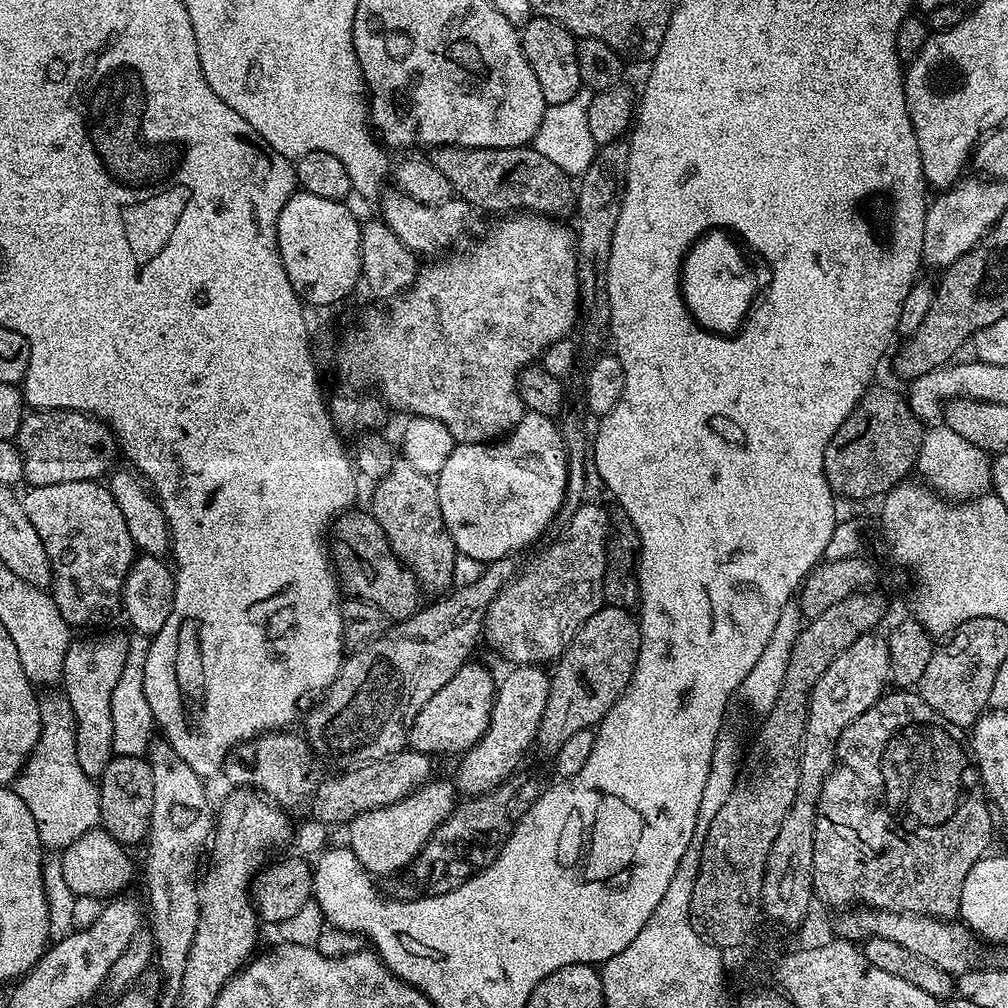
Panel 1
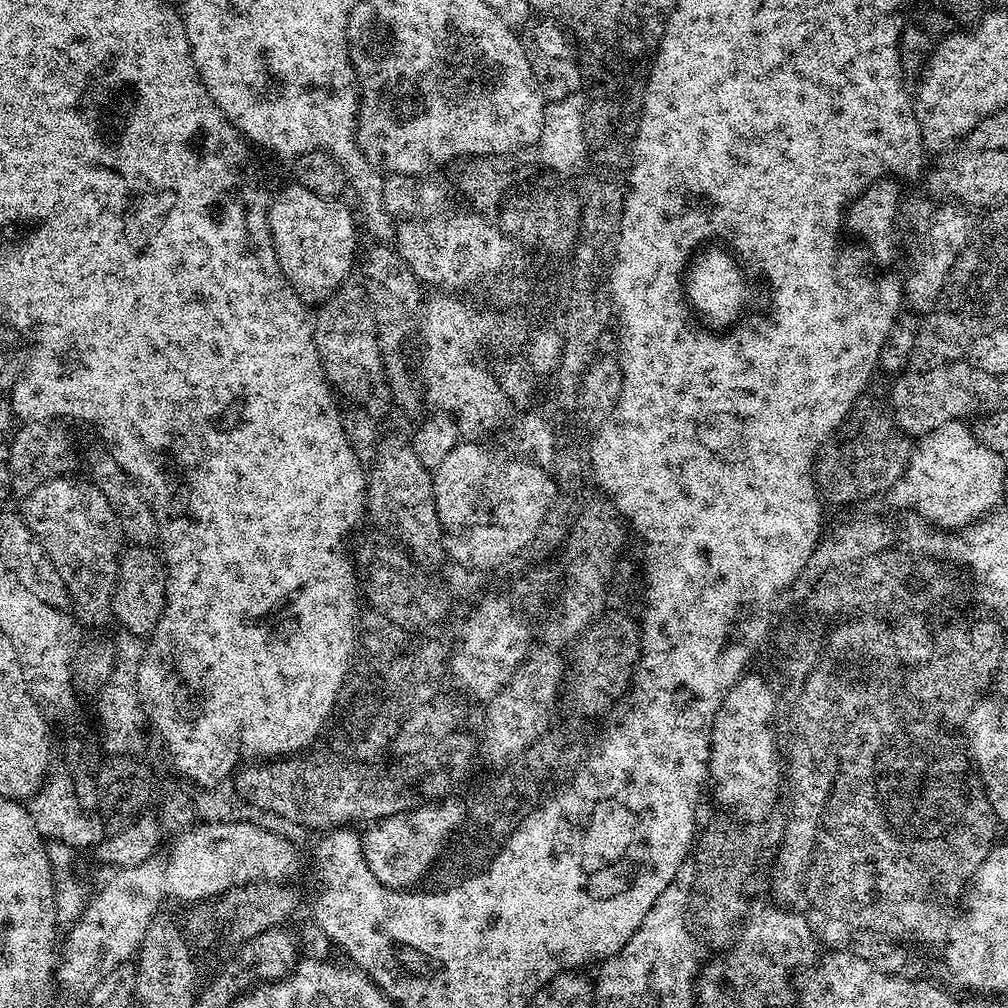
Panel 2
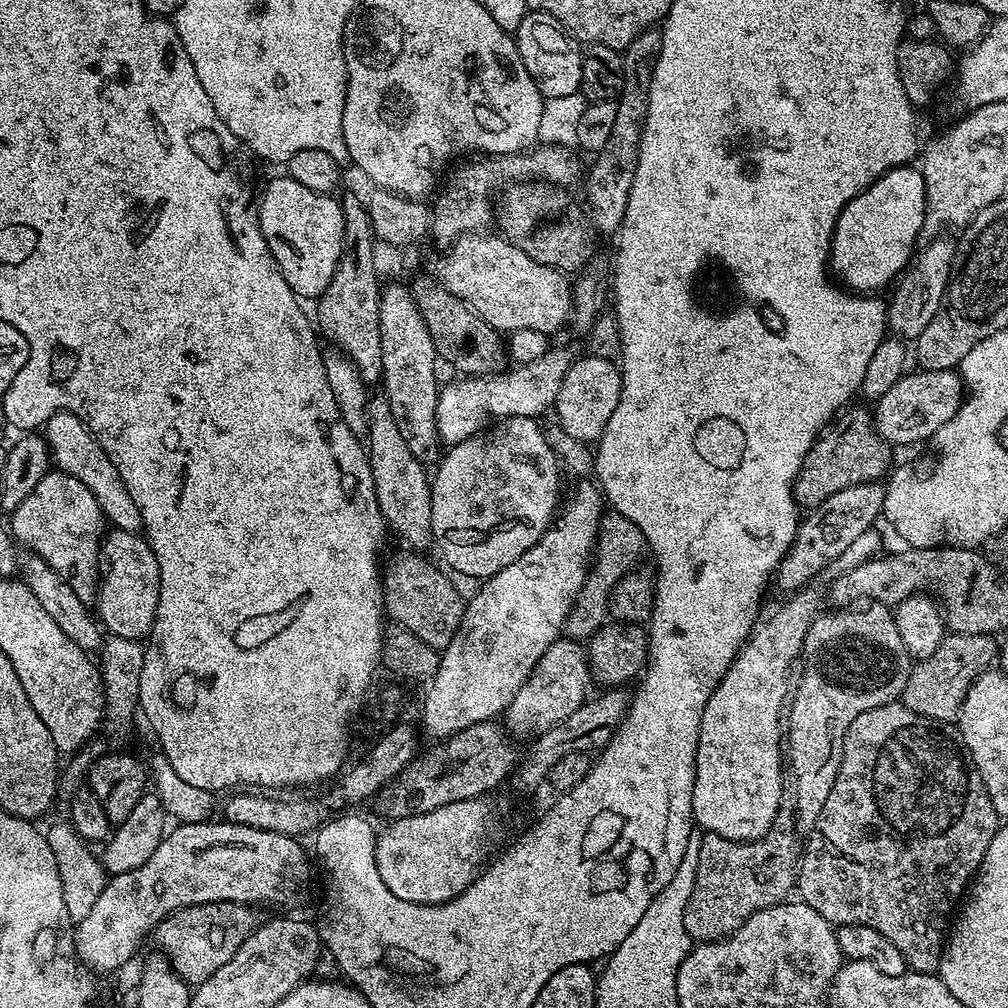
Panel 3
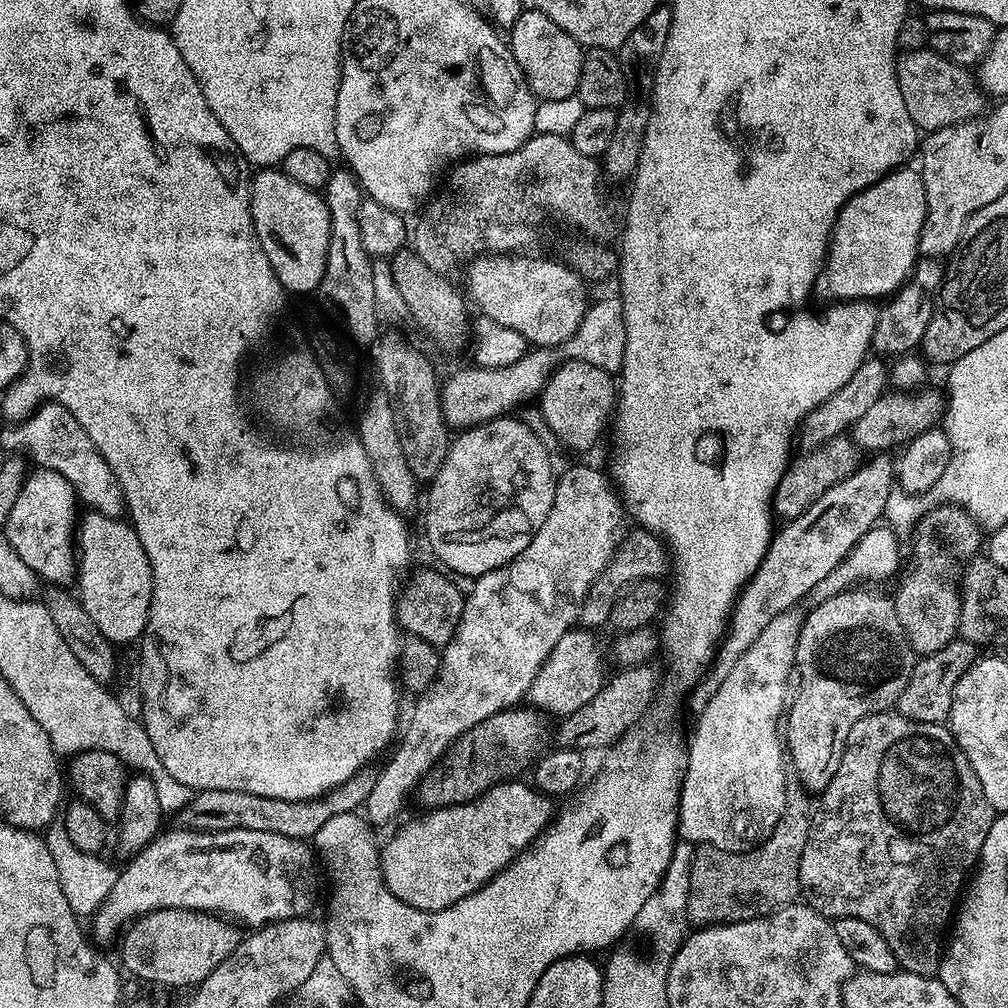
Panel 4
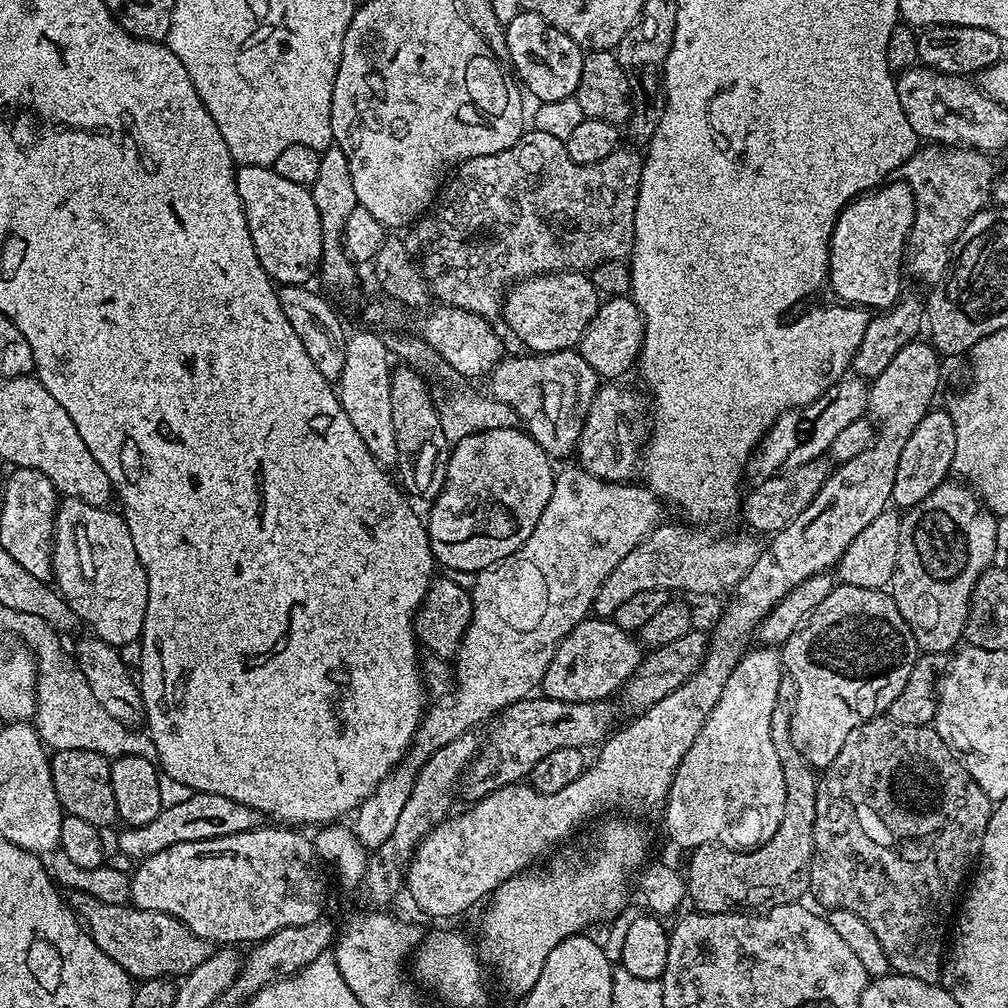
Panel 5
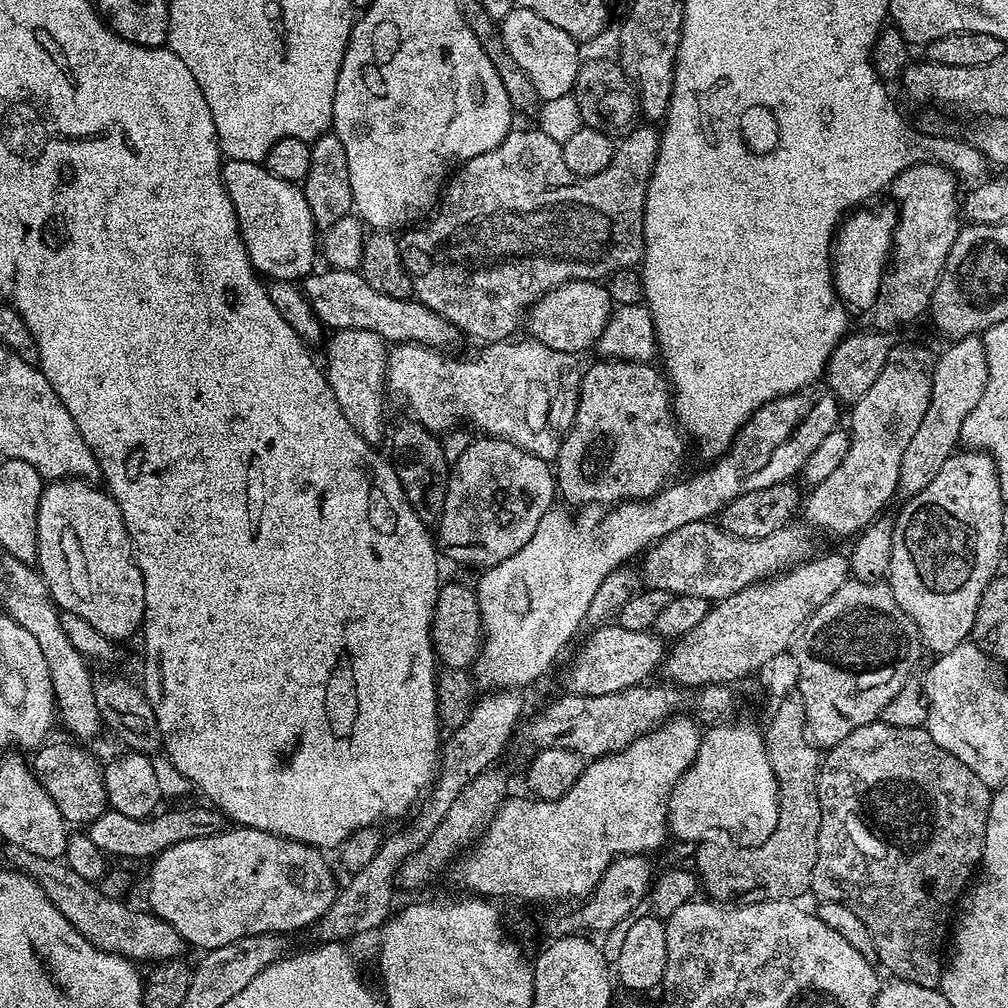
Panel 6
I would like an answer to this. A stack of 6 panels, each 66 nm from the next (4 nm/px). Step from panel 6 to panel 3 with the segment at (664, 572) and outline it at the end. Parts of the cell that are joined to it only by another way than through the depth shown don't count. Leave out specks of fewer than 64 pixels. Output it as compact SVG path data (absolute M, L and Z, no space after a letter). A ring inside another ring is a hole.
M608 510L600 518L600 535L596 537L594 559L591 561L588 577L584 579L582 590L574 602L568 615L568 623L564 625L563 635L577 642L587 641L595 632L603 628L609 619L608 603L610 594L616 585L633 571L632 567L640 560L640 555L646 552L644 535L630 518L615 510Z

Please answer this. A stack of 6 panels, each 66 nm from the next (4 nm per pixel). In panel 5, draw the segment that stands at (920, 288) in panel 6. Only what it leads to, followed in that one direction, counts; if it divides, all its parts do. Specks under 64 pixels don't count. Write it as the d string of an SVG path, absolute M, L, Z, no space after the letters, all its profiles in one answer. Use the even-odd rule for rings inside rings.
M929 143L917 147L914 155L898 169L901 181L907 181L916 203L913 226L909 230L906 268L928 286L944 279L956 240L969 220L984 211L992 195L998 168L992 165L991 155L963 146L941 146Z

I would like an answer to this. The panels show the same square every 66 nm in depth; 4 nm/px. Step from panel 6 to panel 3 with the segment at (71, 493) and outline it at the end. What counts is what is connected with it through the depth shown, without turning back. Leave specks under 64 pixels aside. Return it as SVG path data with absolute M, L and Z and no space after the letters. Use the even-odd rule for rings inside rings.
M112 530L103 537L102 552L106 557L106 567L102 572L102 579L98 584L98 591L94 597L94 612L99 623L109 633L119 637L136 641L143 641L152 631L156 621L156 611L160 601L160 571L158 558L154 558L154 550L149 546L143 535L135 532Z

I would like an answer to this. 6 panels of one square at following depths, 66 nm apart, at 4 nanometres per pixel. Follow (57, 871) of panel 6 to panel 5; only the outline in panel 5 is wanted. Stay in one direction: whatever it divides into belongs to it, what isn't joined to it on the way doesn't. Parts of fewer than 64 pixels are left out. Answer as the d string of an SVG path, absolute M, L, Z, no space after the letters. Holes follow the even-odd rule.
M77 891L71 893L70 907L92 941L137 981L159 976L183 978L196 966L201 966L210 954L209 941L193 934L176 916L128 904L107 904Z

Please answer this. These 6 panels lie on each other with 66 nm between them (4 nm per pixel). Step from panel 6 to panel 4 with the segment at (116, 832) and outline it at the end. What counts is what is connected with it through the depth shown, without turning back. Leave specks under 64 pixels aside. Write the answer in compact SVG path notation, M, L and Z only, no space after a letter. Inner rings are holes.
M369 766L356 772L354 778L342 782L317 800L283 800L262 798L258 794L246 794L242 790L206 790L193 795L190 803L178 814L181 825L193 831L225 832L226 830L262 830L266 834L282 834L305 842L311 841L322 825L338 814L363 809L366 798L374 790L378 775L375 767Z

